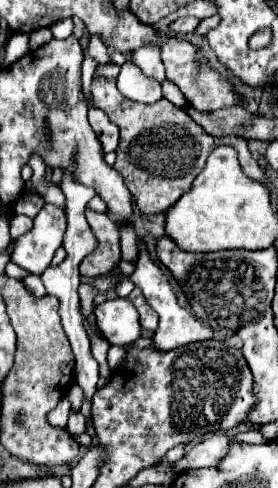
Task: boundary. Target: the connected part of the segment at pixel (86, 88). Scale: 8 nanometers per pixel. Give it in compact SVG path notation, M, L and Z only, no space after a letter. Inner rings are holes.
M86 56L82 63L82 91L84 95L90 97L89 108L94 108L93 99L90 92L90 85L97 66L98 63L89 56Z

